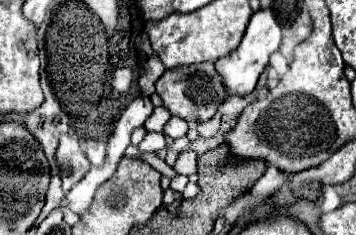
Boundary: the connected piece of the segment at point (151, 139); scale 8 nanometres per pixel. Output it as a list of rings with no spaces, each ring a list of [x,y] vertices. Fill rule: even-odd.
[[[148,132],[144,136],[144,140],[138,144],[138,150],[140,152],[158,152],[166,146],[164,142],[164,134],[156,134],[156,132]]]

